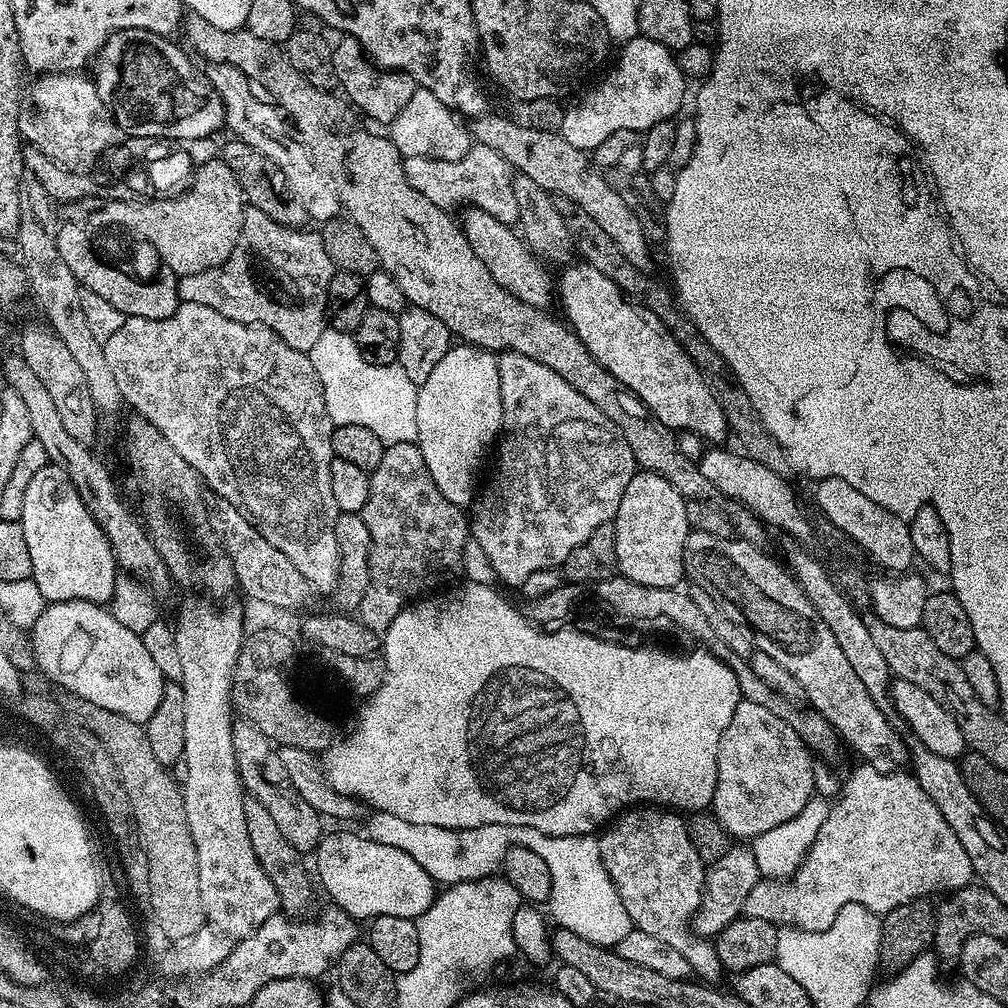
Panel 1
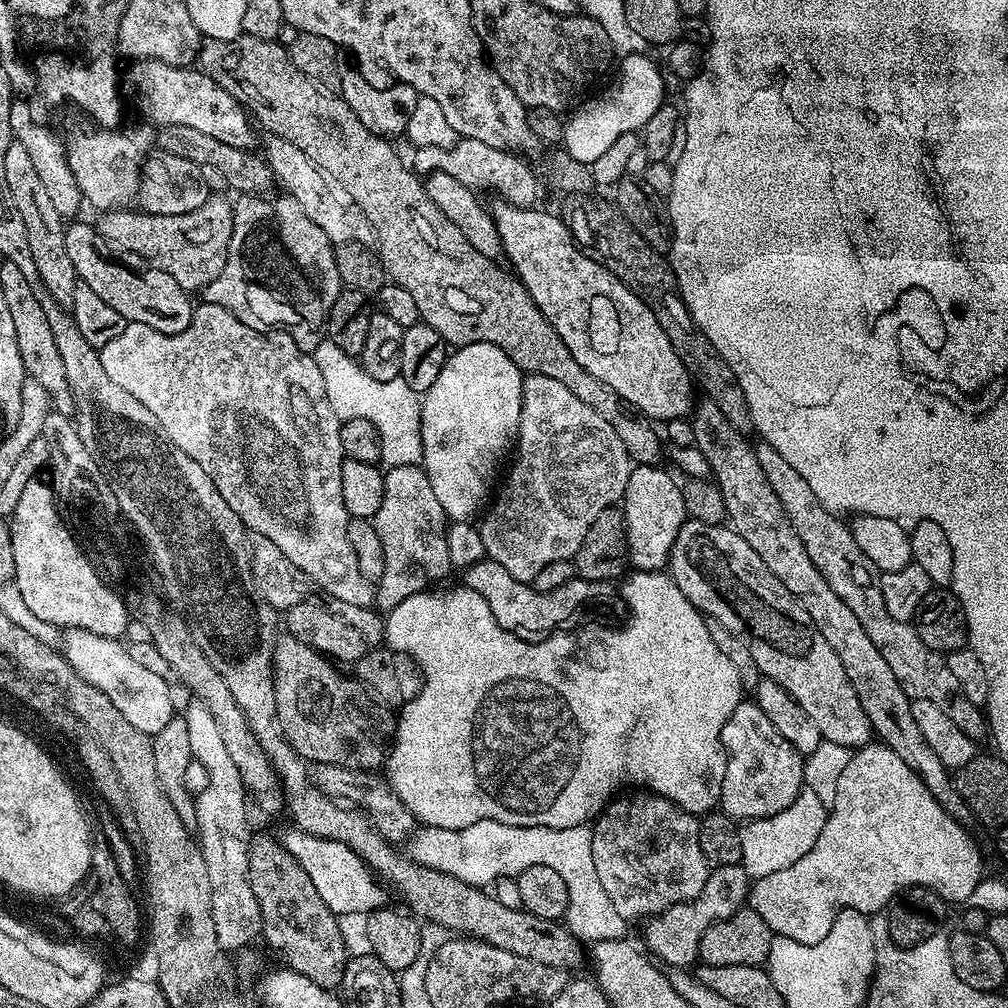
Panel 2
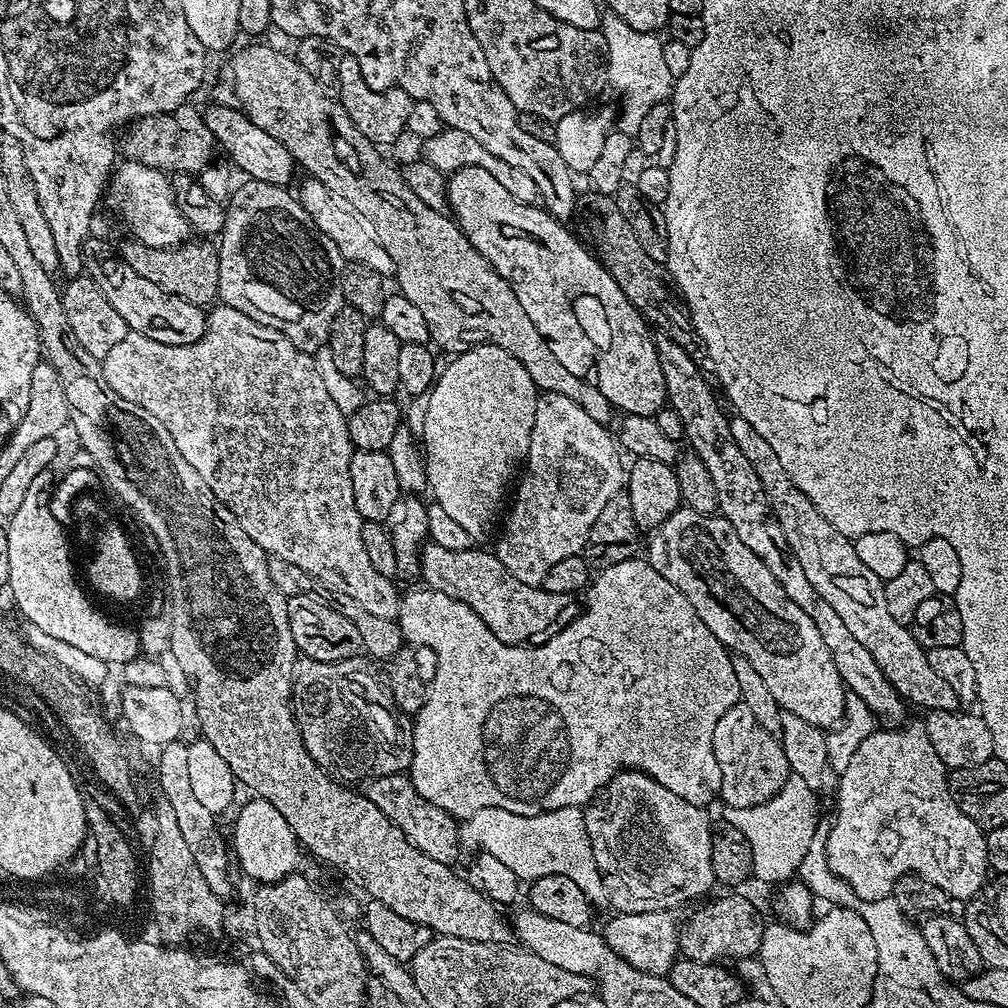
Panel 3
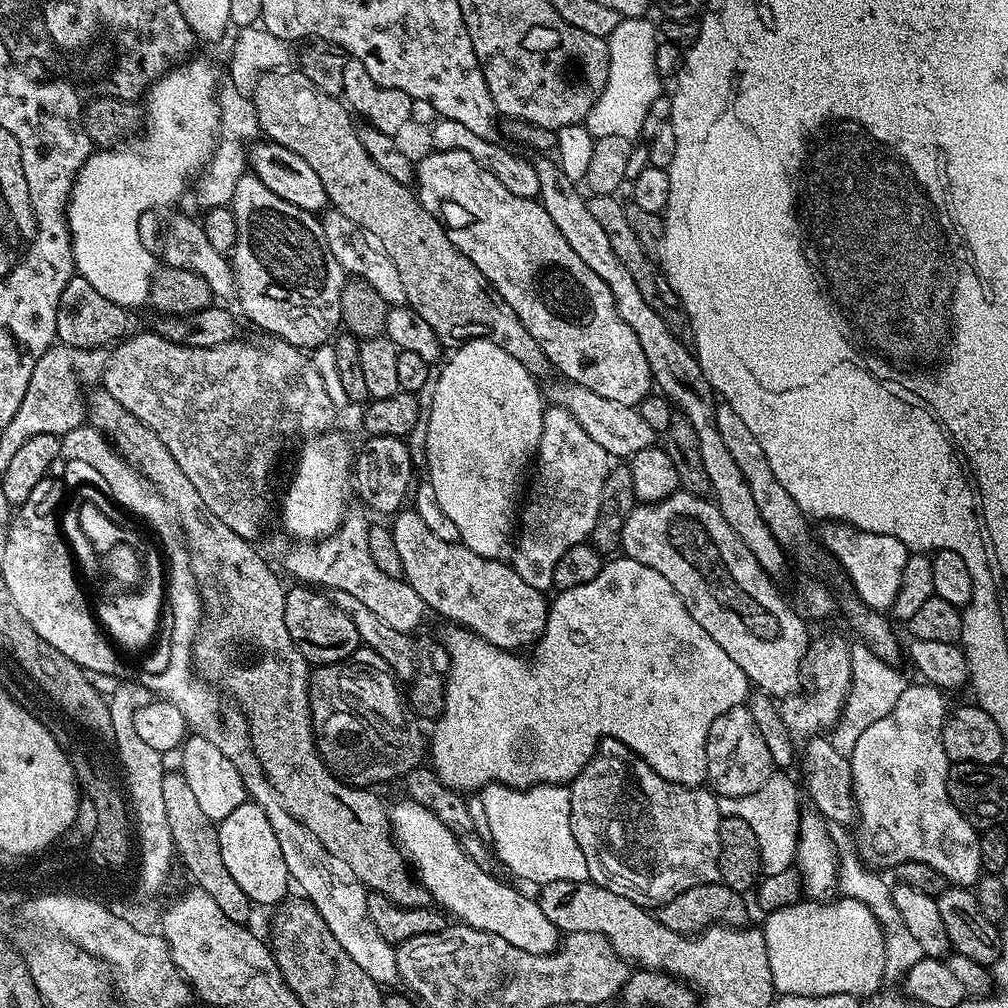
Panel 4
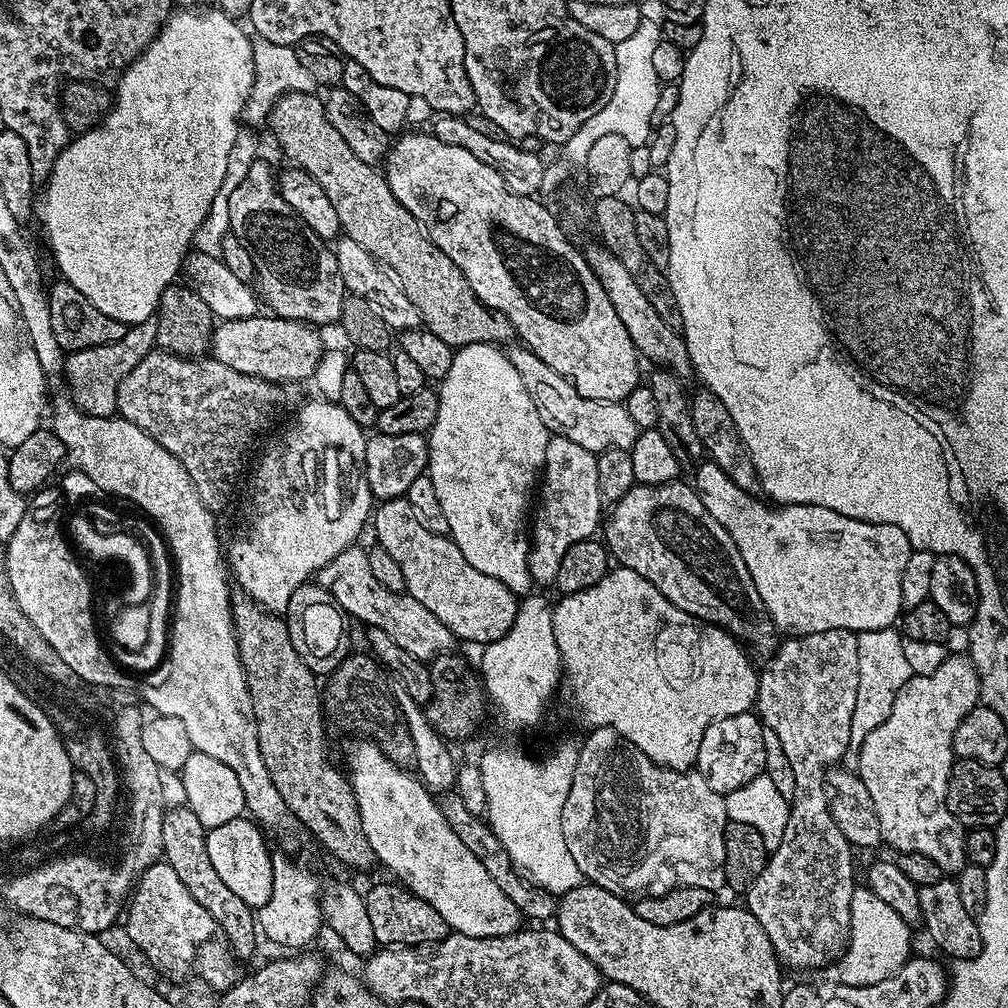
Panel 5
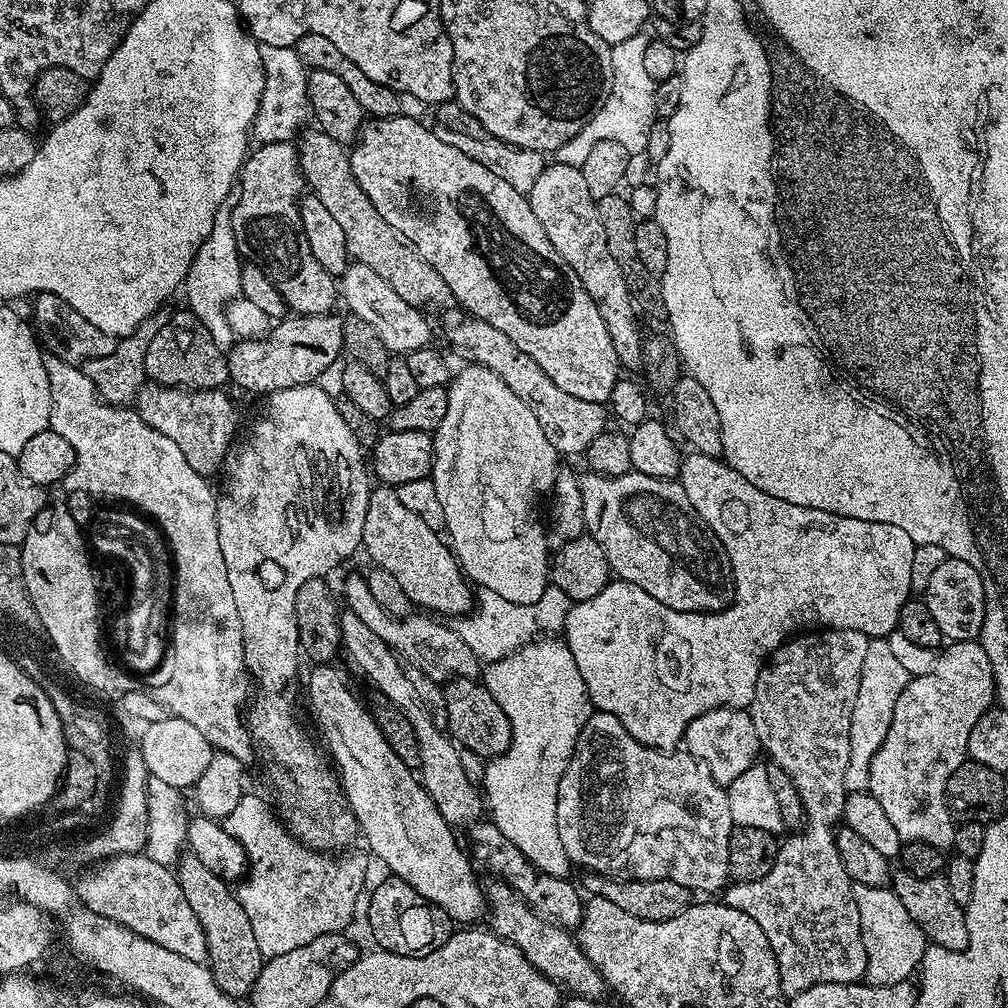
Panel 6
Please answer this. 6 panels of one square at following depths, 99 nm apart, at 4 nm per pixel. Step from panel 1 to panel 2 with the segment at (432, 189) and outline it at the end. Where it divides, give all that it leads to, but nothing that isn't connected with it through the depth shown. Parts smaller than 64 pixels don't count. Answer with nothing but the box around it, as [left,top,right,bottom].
[410,139,536,208]

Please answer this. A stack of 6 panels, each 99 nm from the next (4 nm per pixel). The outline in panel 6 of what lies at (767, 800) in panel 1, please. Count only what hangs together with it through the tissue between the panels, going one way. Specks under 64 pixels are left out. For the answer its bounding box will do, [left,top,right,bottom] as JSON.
[682,706,762,786]

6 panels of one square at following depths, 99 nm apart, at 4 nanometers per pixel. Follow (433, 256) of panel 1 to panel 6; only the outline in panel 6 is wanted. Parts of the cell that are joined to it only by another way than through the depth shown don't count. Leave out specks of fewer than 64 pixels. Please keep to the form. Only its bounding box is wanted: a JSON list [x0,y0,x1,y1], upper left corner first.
[298,131,452,310]

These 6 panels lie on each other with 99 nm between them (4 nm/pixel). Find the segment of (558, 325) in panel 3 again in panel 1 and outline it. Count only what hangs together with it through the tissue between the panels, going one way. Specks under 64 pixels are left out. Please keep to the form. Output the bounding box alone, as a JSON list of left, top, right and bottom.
[558,262,730,446]

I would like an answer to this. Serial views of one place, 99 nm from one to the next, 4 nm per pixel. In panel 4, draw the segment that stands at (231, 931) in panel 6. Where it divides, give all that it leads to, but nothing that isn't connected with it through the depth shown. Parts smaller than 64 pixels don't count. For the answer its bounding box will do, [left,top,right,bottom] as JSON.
[162,771,254,925]

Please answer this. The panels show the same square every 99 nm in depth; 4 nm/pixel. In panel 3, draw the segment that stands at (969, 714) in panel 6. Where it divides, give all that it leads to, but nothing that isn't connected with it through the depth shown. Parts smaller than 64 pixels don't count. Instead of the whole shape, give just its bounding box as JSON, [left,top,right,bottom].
[824,722,990,902]

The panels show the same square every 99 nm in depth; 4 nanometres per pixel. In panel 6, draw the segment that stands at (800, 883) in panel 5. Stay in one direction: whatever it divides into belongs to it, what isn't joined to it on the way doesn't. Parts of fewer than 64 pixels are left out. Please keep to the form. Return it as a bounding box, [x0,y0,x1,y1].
[722,628,869,998]

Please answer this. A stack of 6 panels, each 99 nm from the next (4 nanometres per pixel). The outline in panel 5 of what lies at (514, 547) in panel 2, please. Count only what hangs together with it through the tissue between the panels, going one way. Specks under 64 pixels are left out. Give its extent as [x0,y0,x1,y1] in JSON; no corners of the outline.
[528,435,602,585]

